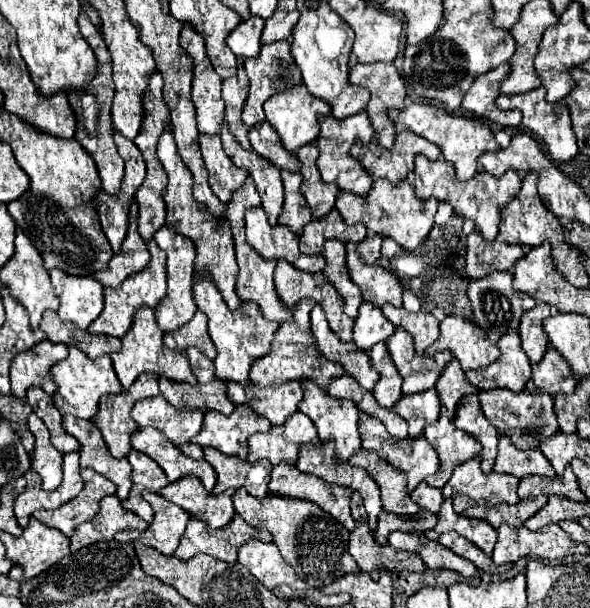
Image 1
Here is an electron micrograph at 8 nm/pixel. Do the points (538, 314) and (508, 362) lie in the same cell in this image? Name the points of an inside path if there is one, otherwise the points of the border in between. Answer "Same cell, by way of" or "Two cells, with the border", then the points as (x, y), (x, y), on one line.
Two cells, with the border (518, 331), (521, 339), (521, 346), (523, 347), (525, 354), (529, 357), (530, 363), (532, 365)

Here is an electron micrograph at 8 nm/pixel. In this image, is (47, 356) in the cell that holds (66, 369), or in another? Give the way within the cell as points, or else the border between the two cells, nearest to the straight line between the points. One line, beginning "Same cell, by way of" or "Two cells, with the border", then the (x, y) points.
Two cells, with the border (52, 397), (57, 391), (57, 384), (53, 382), (49, 372), (53, 364), (64, 360), (68, 356), (67, 345)

